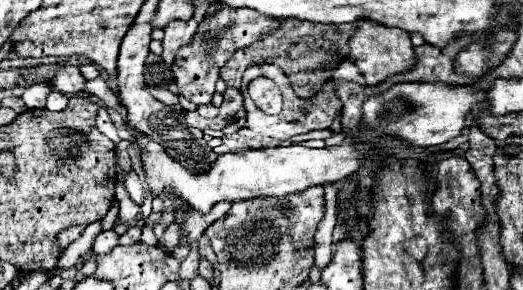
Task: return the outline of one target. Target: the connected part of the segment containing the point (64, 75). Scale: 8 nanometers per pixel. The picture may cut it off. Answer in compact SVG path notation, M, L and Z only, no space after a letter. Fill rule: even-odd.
M63 66L47 80L47 84L51 86L51 90L63 94L79 94L85 86L85 78L81 76L77 66Z

